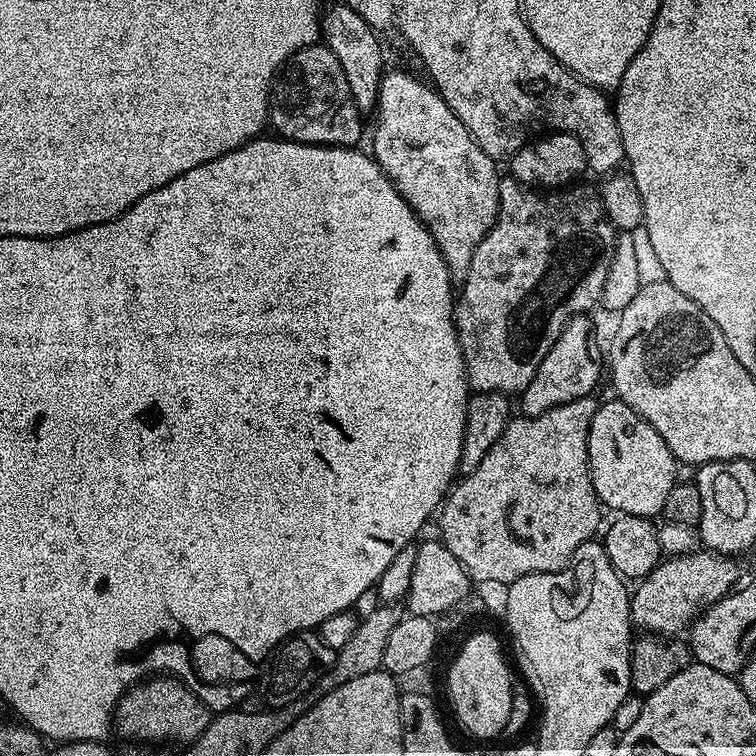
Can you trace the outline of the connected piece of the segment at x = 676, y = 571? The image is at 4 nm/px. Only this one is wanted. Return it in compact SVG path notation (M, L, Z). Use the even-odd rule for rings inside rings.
M707 550L661 559L655 570L639 581L631 593L633 625L644 634L675 637L684 627L685 631L711 604L718 603L741 583L740 562L731 556L721 556L719 552Z

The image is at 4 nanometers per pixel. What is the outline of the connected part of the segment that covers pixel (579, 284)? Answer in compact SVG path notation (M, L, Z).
M511 178L501 179L496 221L486 238L478 242L463 277L464 289L459 289L454 304L456 333L472 392L522 394L542 366L542 358L550 354L558 334L573 318L591 313L591 308L601 303L618 232L604 212L601 193L576 187L537 190Z

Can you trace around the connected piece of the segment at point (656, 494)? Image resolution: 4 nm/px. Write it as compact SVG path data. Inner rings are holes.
M611 398L597 407L594 418L590 422L588 435L588 465L592 475L592 485L596 497L600 499L605 509L613 508L613 513L621 516L647 516L656 518L661 515L666 498L669 497L673 487L678 483L676 468L678 461L673 456L670 446L662 442L662 434L650 426L630 406L626 406L618 398Z

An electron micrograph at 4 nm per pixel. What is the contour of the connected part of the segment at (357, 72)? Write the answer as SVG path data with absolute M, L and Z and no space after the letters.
M336 2L333 8L323 9L320 35L322 43L331 50L334 58L338 58L338 63L346 74L346 82L350 82L350 94L354 94L354 102L360 107L361 113L371 113L376 107L380 78L386 71L381 37L364 21L362 14L354 14L354 10L342 2Z

